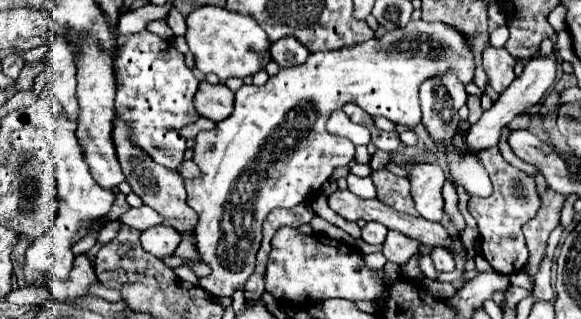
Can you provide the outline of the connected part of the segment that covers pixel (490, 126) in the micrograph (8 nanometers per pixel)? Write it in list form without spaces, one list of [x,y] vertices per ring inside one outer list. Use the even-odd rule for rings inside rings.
[[[549,54],[549,56],[535,56],[531,58],[525,68],[523,68],[523,74],[519,78],[513,80],[513,84],[499,96],[499,100],[487,110],[483,112],[483,116],[469,128],[469,138],[465,140],[465,144],[469,148],[477,148],[477,150],[485,150],[485,148],[491,148],[491,146],[497,146],[499,142],[499,136],[501,136],[501,128],[507,126],[515,116],[519,116],[525,108],[529,106],[535,106],[543,94],[553,86],[555,82],[555,76],[557,76],[557,54]]]

